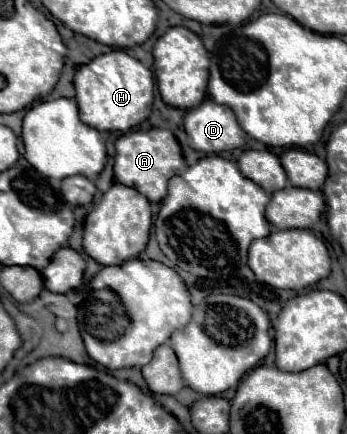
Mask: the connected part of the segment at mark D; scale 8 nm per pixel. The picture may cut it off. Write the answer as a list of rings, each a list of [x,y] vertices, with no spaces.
[[[205,99],[199,107],[187,111],[183,125],[189,145],[201,153],[231,151],[245,143],[245,131],[239,127],[235,113],[213,99]]]

